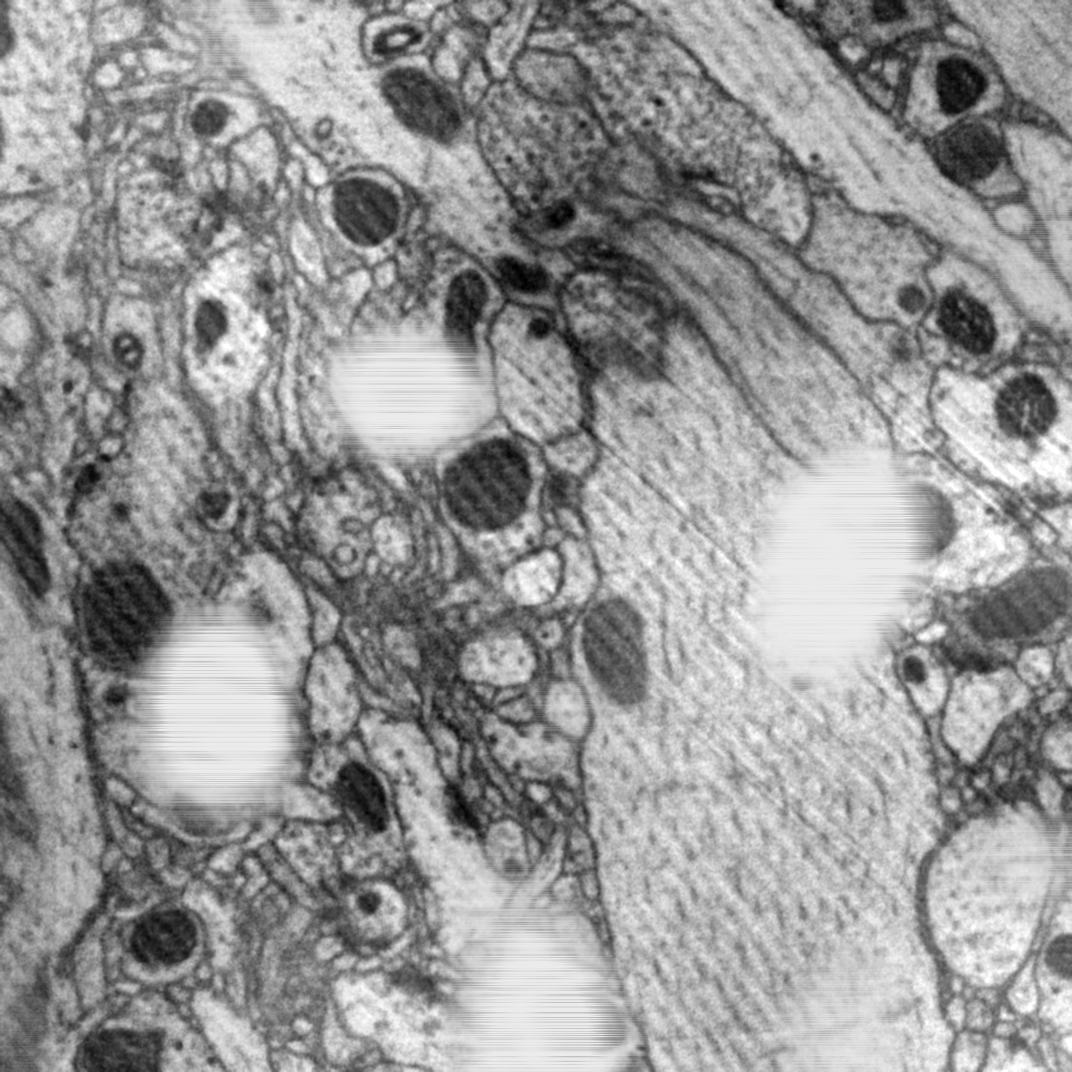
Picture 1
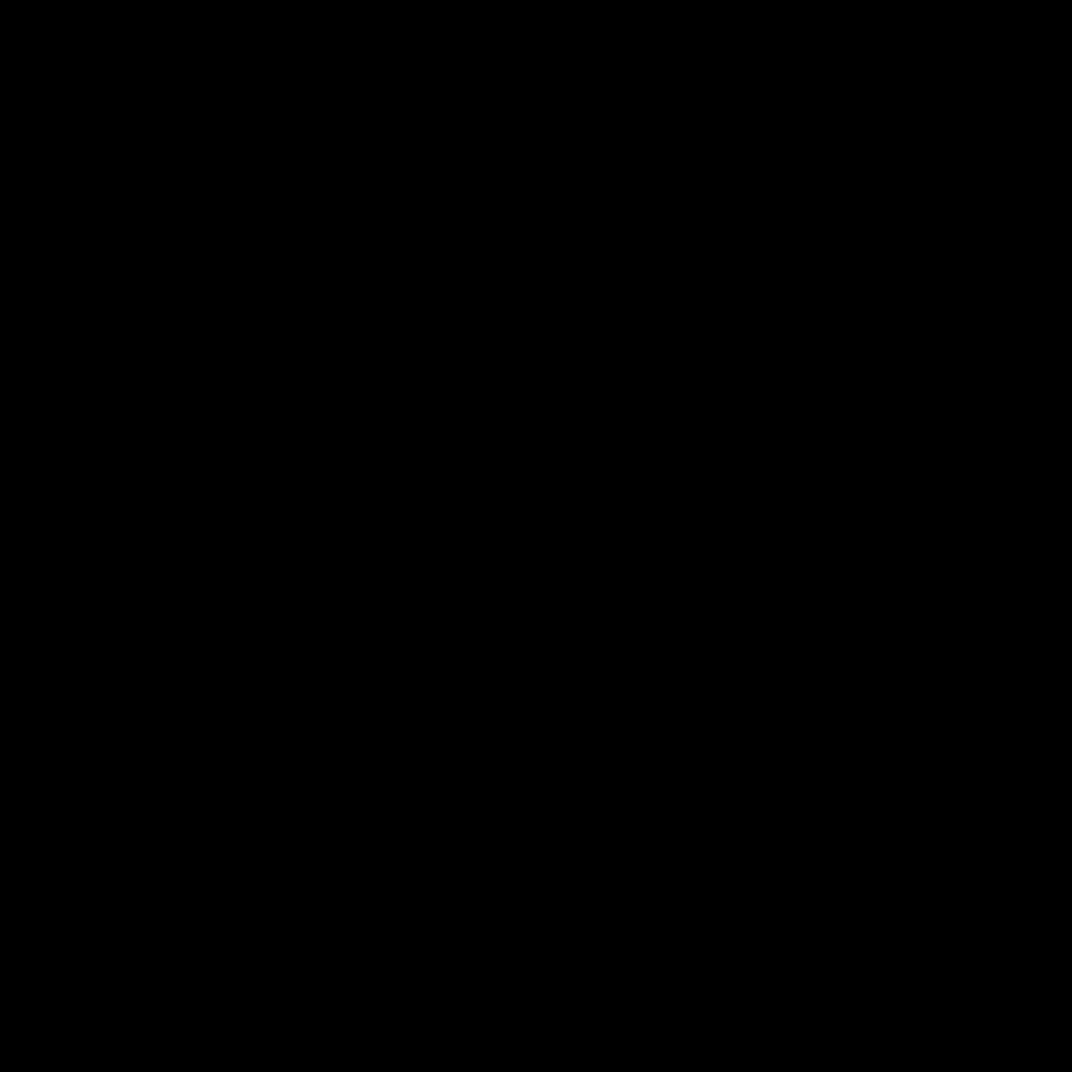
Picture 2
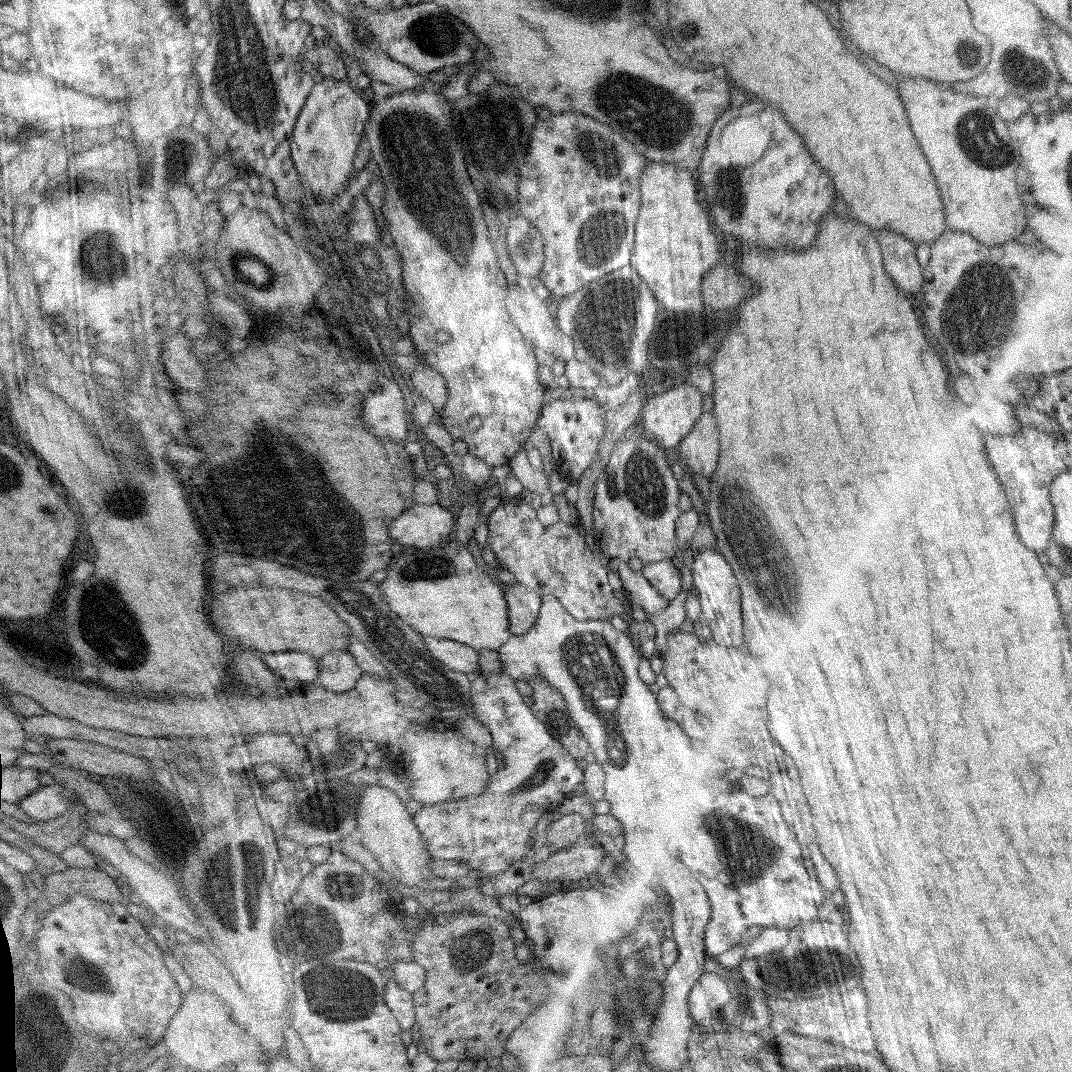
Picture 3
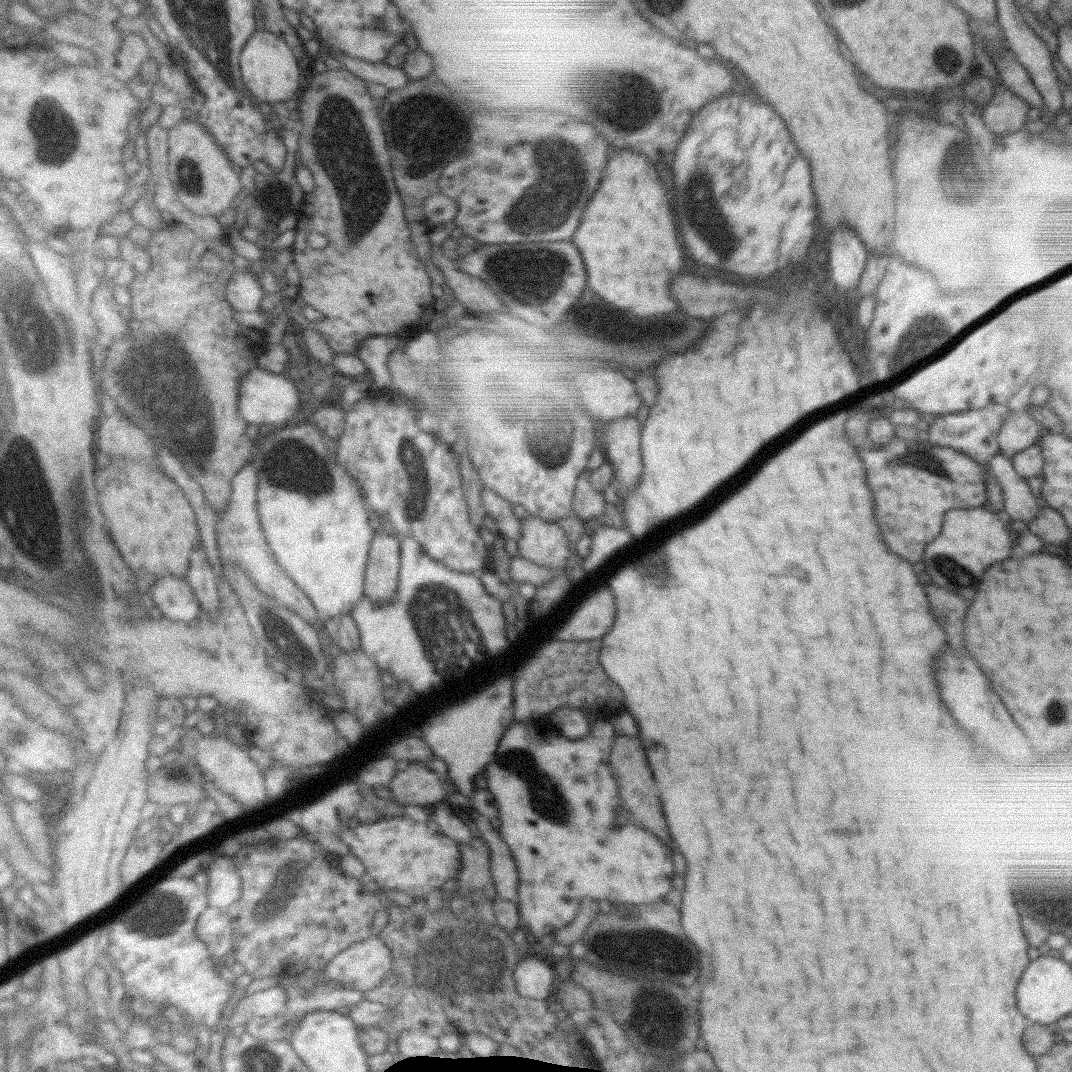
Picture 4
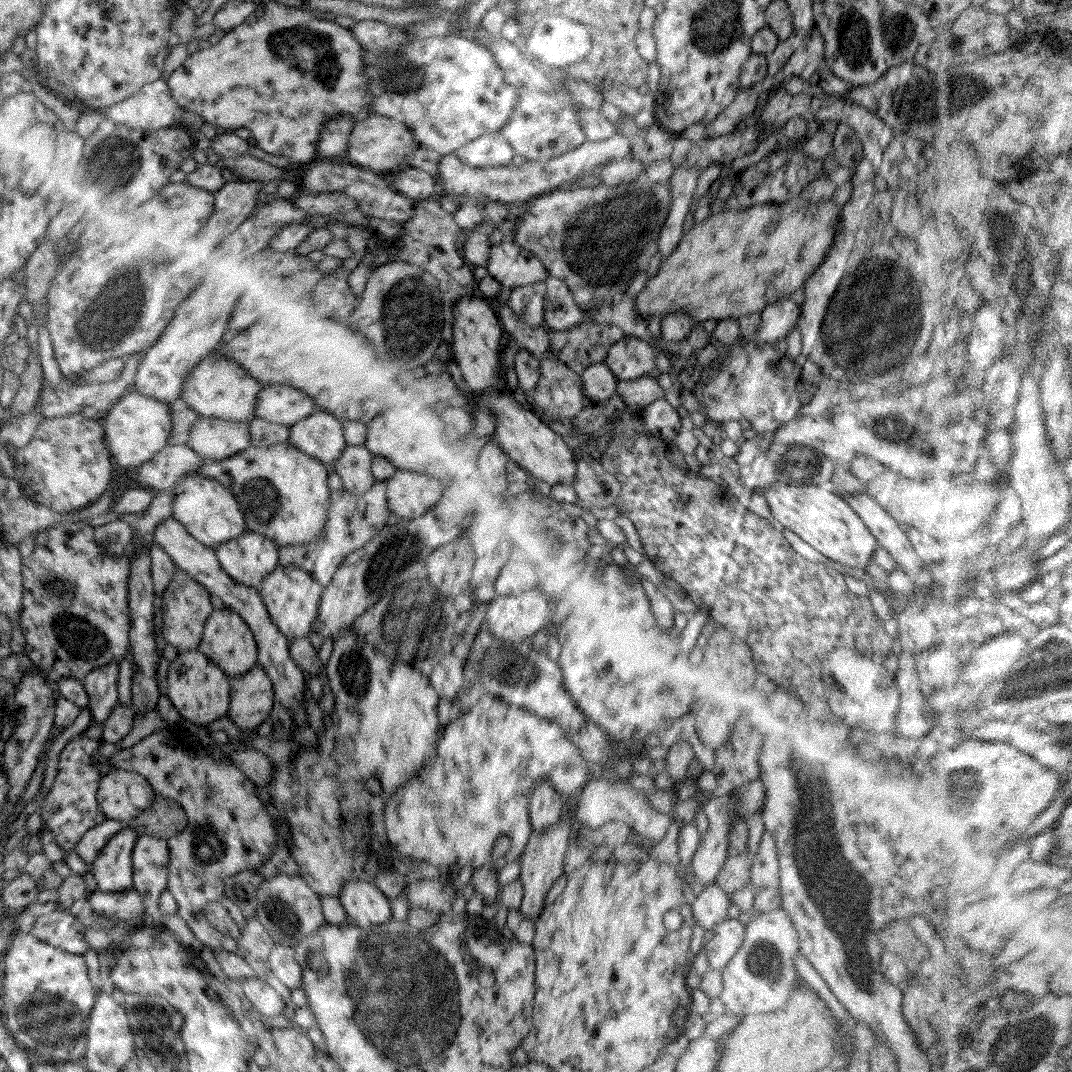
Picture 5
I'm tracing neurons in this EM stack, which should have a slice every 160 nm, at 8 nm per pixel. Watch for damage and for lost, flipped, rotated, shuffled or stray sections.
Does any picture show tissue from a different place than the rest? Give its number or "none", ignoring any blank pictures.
5

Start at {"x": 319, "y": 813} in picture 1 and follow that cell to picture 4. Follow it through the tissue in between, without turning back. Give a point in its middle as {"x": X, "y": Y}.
{"x": 241, "y": 538}

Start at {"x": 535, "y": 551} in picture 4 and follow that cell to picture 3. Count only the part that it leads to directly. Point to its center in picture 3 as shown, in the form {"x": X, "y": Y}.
{"x": 667, "y": 577}

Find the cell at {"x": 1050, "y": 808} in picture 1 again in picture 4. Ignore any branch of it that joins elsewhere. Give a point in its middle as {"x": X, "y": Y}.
{"x": 1022, "y": 505}

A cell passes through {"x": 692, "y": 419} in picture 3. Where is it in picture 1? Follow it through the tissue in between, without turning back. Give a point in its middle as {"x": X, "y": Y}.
{"x": 536, "y": 580}

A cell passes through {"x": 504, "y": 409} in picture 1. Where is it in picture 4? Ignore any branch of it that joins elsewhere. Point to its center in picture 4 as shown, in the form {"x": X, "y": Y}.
{"x": 634, "y": 260}

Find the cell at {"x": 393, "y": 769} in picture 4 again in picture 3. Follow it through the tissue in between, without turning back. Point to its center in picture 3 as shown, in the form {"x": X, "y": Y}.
{"x": 565, "y": 832}

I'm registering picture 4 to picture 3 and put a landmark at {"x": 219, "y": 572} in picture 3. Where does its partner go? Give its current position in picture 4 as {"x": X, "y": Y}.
{"x": 111, "y": 455}

